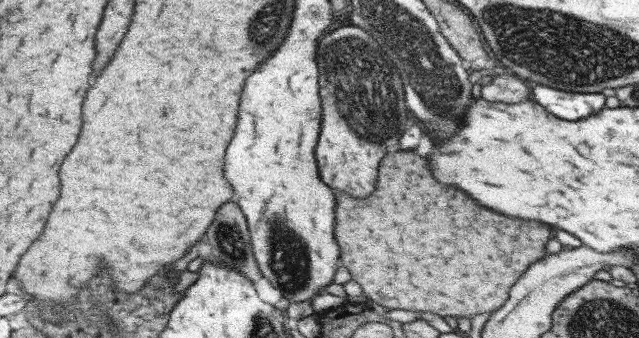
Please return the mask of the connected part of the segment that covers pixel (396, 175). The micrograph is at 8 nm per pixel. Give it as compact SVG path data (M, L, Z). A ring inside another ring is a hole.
M399 150L387 154L383 160L379 190L375 190L371 198L357 200L345 192L335 190L341 200L337 210L335 236L343 246L343 266L351 270L353 281L361 286L367 298L388 309L433 312L443 318L465 316L470 319L483 312L491 314L509 301L513 285L527 273L531 264L535 265L549 255L547 242L552 239L551 228L543 222L511 218L485 208L467 192L441 184L429 170L429 160L419 156L415 150ZM385 184L391 188L391 194L381 192L381 186Z

